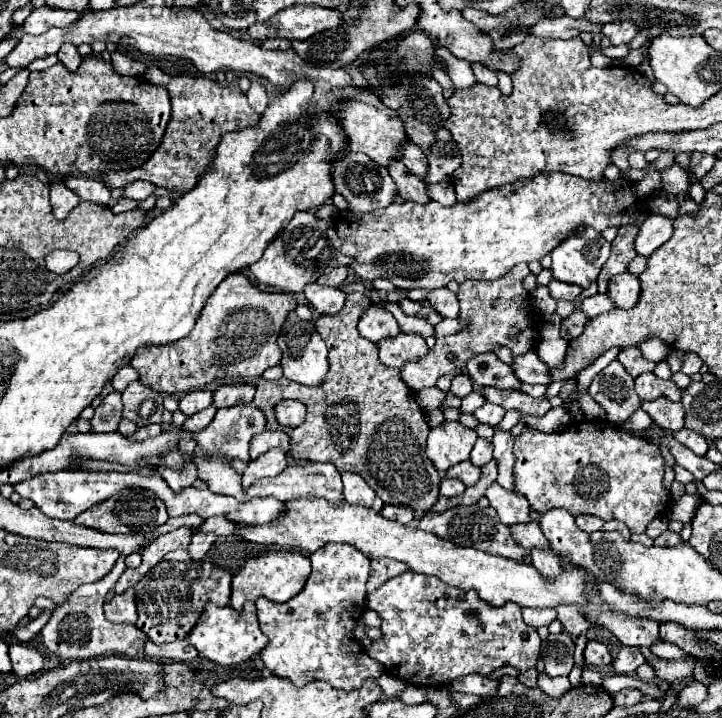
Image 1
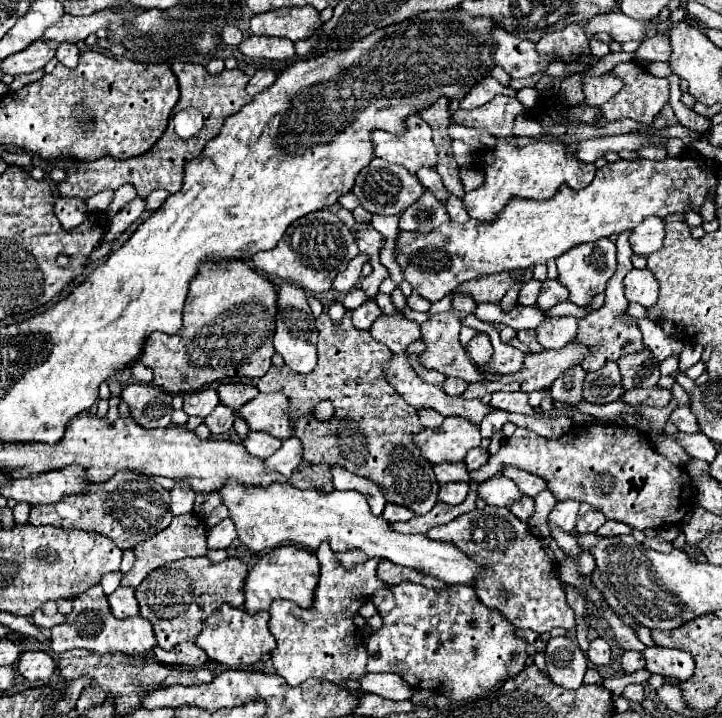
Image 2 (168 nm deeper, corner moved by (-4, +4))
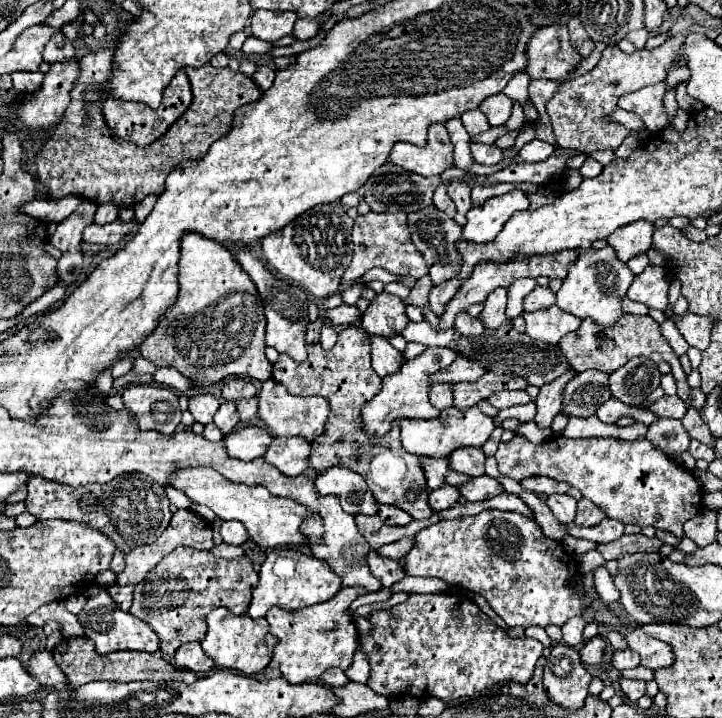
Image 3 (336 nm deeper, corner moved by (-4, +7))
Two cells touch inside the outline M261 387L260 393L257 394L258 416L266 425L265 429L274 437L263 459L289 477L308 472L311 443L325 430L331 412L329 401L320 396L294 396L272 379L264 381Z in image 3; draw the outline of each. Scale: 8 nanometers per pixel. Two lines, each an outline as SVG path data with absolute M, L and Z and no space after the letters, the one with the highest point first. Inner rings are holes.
M272 379L264 381L261 387L260 393L257 394L258 416L272 437L301 437L312 443L322 435L331 412L327 398L294 396Z
M301 437L274 438L263 459L275 466L281 474L296 477L308 472L311 443Z

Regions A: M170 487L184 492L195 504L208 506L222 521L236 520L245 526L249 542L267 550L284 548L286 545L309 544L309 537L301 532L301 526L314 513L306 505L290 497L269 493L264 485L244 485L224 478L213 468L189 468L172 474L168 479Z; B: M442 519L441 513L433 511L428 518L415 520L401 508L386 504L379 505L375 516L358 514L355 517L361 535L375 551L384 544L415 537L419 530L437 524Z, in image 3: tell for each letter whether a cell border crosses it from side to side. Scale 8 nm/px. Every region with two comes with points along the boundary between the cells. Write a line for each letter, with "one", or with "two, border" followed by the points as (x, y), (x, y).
A: one
B: two, border (377, 514), (385, 523), (392, 525), (405, 525), (413, 519)

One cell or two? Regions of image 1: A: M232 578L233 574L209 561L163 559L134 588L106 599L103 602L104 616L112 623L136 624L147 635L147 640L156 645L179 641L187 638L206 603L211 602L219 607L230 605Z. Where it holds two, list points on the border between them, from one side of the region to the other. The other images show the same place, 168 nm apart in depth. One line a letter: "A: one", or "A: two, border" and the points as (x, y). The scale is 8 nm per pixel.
A: two, border (134, 588), (135, 606), (135, 623)

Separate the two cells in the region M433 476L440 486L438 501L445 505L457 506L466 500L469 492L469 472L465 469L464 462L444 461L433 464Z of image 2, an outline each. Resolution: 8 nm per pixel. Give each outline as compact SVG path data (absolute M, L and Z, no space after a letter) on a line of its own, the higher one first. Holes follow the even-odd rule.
M444 461L433 464L433 476L435 476L438 486L447 483L469 482L469 472L462 461L456 463Z
M469 482L447 483L440 486L438 491L438 501L445 505L457 506L460 505L469 492Z

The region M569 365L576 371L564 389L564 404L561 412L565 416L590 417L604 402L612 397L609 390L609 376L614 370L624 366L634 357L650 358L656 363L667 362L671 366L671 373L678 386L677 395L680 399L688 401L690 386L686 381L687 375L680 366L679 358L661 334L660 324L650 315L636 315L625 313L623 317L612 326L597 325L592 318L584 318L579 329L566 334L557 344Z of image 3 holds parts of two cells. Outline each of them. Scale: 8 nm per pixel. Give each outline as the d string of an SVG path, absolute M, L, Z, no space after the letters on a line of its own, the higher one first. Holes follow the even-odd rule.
M625 313L623 317L612 326L597 325L592 318L584 318L579 329L566 334L557 344L569 365L577 373L585 370L602 370L611 374L614 370L624 366L628 360L634 357L650 358L656 363L667 362L671 366L671 373L676 379L678 386L677 395L680 399L688 401L690 386L686 381L687 375L680 366L679 358L661 334L660 324L650 315L636 315Z
M585 370L575 373L564 389L564 404L561 412L565 416L590 417L604 402L612 397L609 376L602 370Z

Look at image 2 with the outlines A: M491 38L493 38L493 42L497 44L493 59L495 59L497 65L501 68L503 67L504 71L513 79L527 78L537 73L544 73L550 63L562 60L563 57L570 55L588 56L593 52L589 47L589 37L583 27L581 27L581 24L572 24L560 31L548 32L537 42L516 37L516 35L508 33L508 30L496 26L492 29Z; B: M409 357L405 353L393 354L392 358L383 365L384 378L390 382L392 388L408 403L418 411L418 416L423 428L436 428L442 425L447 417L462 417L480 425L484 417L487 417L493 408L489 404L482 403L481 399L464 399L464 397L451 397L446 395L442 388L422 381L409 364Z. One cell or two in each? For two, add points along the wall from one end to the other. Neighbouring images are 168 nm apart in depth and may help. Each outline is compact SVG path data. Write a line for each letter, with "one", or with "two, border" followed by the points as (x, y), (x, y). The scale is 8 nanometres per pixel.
A: two, border (537, 42), (535, 46), (541, 53), (554, 55), (559, 59)
B: two, border (417, 410), (420, 407), (431, 407), (437, 410), (444, 418)

